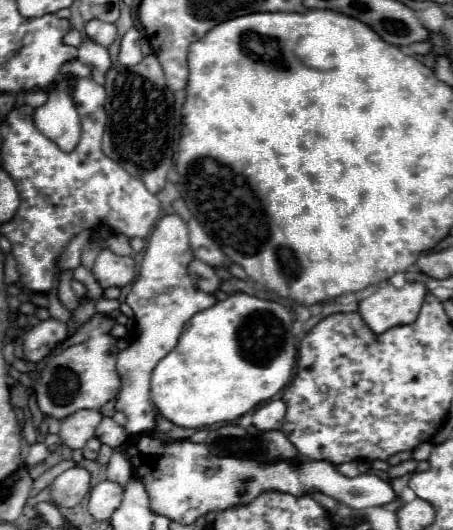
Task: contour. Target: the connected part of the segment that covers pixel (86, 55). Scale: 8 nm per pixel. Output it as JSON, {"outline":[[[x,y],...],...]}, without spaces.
{"outline":[[[86,39],[80,47],[78,47],[78,61],[82,61],[84,65],[100,71],[102,75],[108,73],[108,69],[112,67],[112,61],[110,61],[110,55],[108,55],[108,49]]]}

